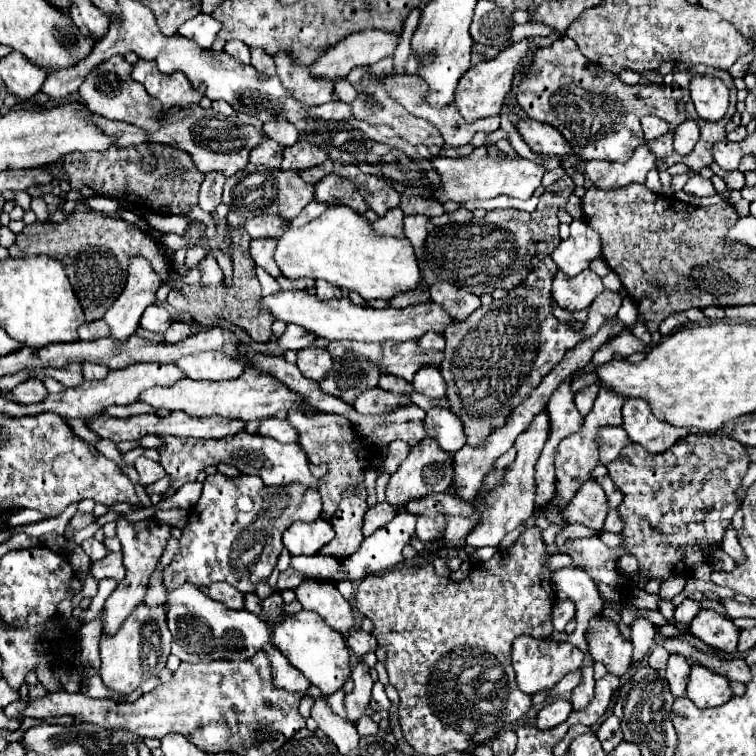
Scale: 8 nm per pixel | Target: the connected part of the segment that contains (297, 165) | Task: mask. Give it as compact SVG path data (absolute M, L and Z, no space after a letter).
M296 142L292 148L284 150L282 170L304 170L318 166L326 160L326 152L314 144L308 142Z

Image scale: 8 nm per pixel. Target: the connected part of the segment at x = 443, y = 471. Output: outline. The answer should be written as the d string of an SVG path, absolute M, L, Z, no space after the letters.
M424 438L416 446L410 448L408 458L400 464L400 468L392 474L388 488L386 488L386 502L390 502L394 508L402 508L412 498L422 498L432 492L446 492L452 486L454 480L454 454L446 452L438 446L436 440Z

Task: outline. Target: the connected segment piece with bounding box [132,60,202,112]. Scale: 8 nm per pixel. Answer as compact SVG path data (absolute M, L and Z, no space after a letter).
M138 60L132 68L132 78L140 82L146 92L162 102L162 110L168 112L172 106L190 106L200 102L202 94L190 86L182 72L162 74L154 62Z

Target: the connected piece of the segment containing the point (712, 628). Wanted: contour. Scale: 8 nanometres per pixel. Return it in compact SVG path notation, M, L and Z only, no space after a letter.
M700 610L690 624L690 632L700 638L704 644L724 652L736 652L740 628L732 618L718 614L716 610Z

